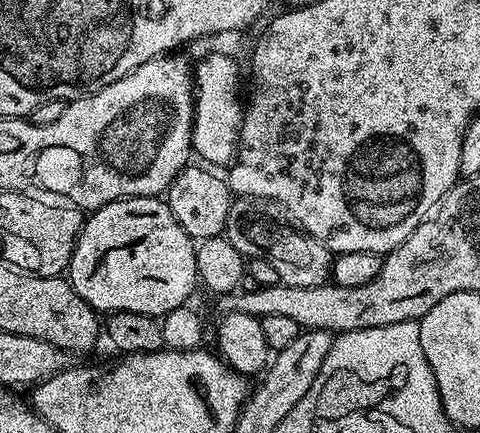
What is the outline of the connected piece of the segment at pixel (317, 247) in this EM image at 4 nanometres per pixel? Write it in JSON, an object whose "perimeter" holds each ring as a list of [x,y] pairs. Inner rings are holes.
{"perimeter":[[[236,198],[226,216],[223,237],[238,248],[245,259],[261,258],[278,272],[281,283],[298,288],[314,288],[325,285],[332,272],[333,253],[318,240],[293,228],[294,223],[275,202],[264,198]]]}

